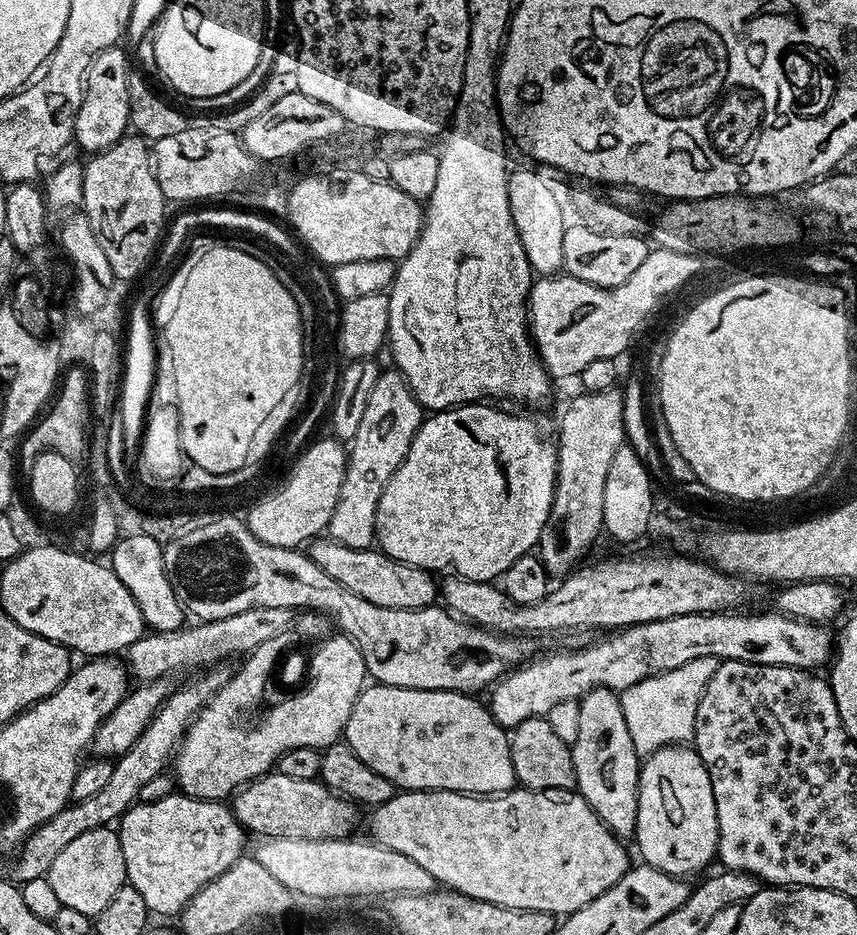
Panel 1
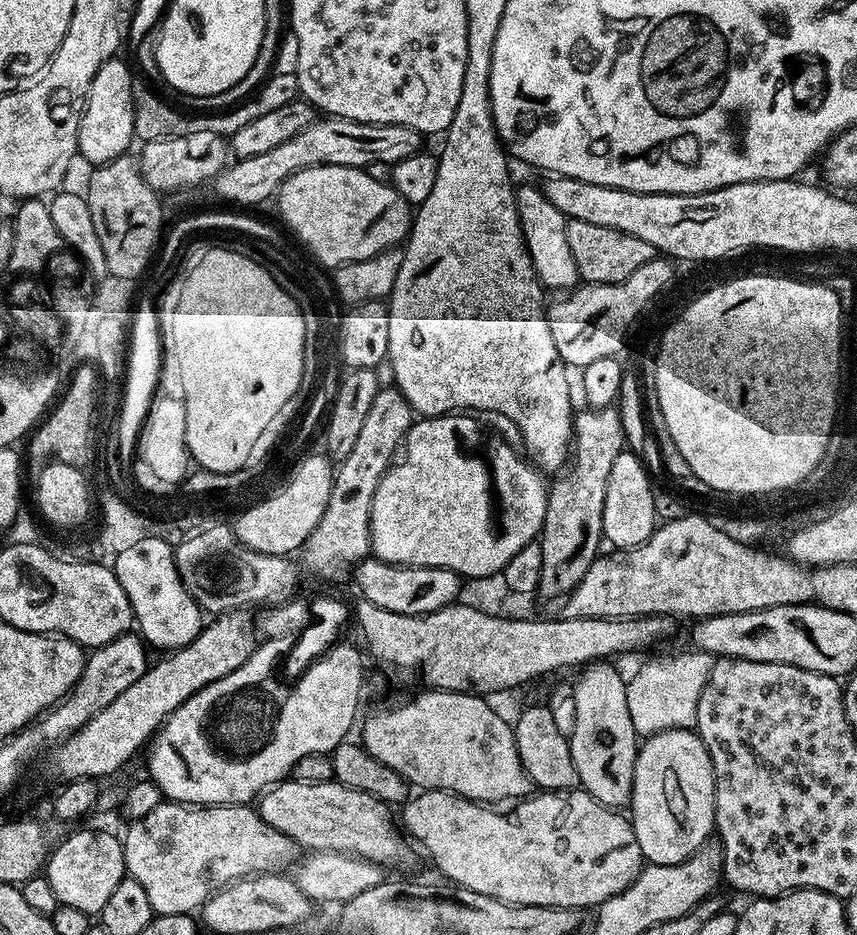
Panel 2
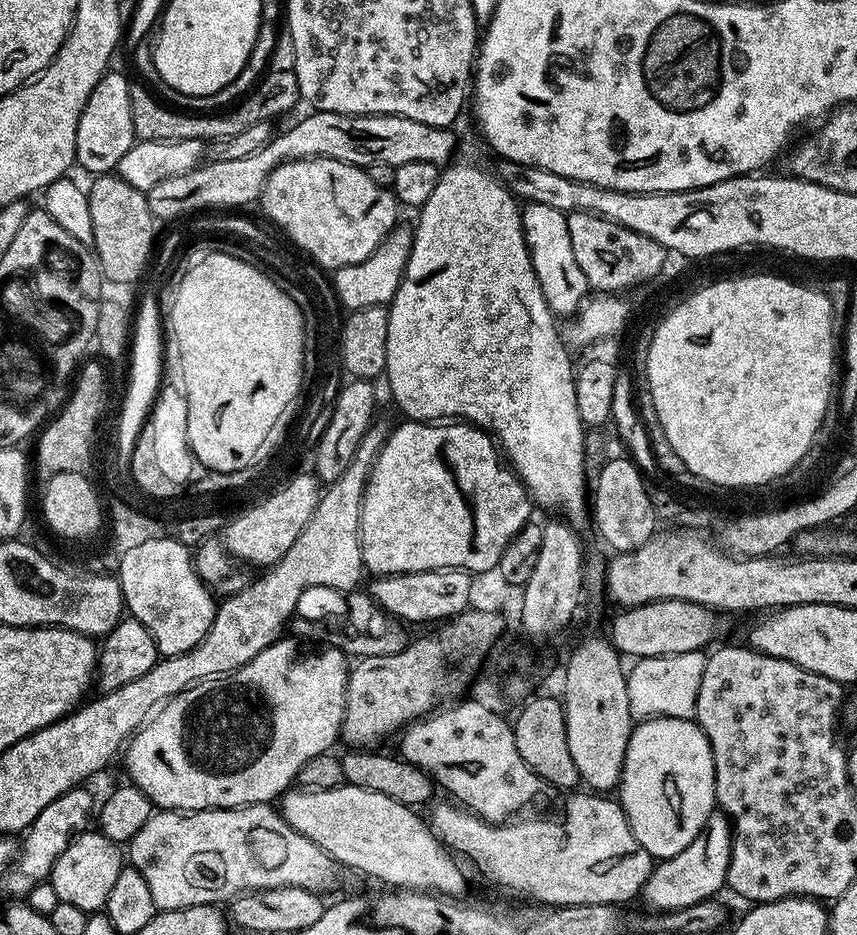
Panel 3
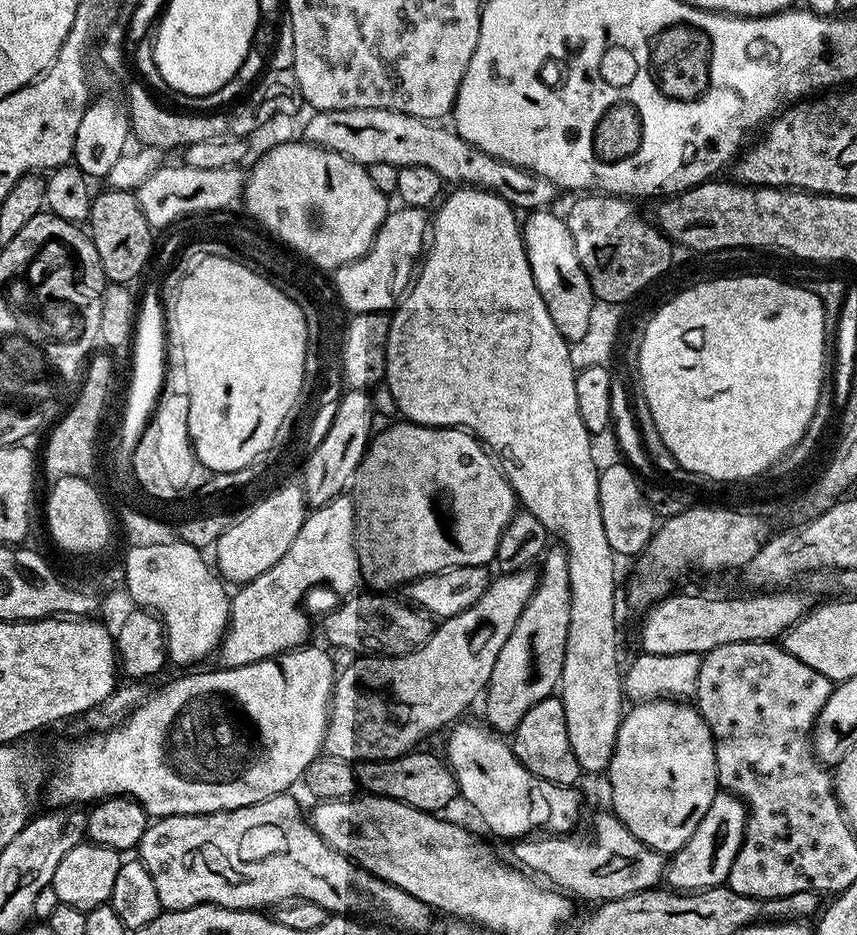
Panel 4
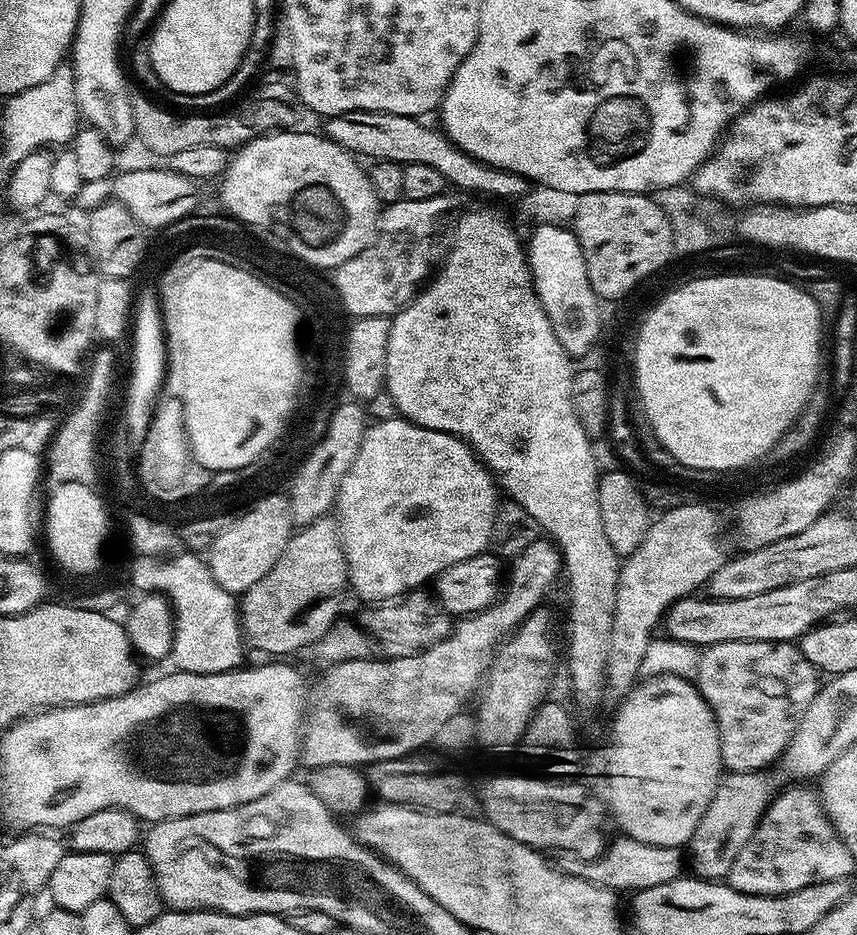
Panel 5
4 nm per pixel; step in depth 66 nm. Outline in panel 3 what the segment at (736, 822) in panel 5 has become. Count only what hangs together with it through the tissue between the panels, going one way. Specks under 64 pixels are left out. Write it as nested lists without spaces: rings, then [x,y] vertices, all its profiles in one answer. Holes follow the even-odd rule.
[[[713,811],[698,838],[694,838],[682,854],[674,854],[669,860],[661,860],[653,867],[650,878],[644,883],[642,900],[653,908],[653,913],[660,914],[713,899],[716,891],[727,885],[731,853],[732,825],[723,812]]]

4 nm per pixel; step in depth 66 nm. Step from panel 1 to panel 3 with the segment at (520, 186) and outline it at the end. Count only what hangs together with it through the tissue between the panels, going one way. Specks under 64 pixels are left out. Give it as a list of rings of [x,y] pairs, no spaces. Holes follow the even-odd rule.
[[[525,203],[520,221],[524,227],[528,253],[532,255],[534,274],[542,286],[542,294],[546,298],[548,309],[557,318],[575,316],[589,295],[590,289],[586,282],[586,274],[582,274],[582,266],[578,266],[578,261],[574,258],[574,246],[570,246],[567,215],[550,206]]]

